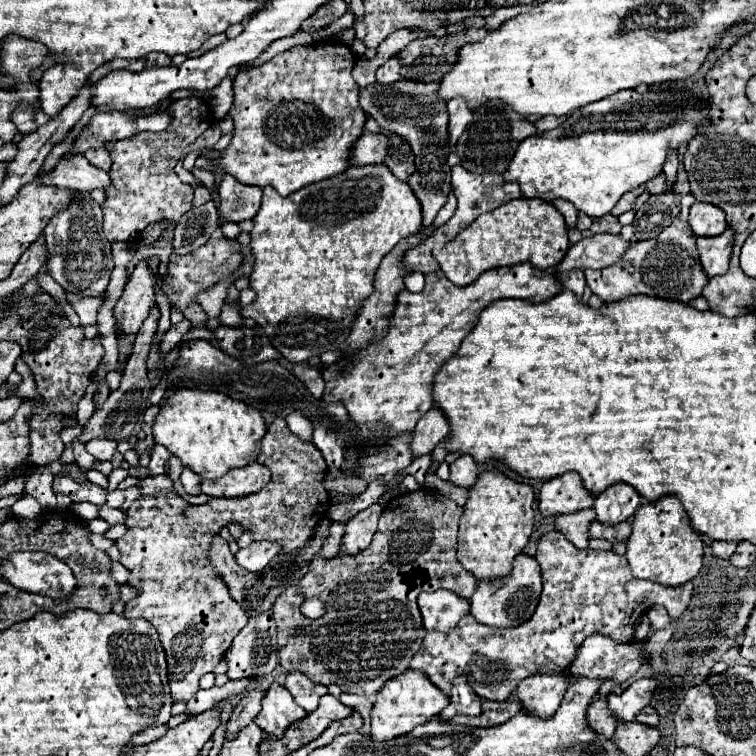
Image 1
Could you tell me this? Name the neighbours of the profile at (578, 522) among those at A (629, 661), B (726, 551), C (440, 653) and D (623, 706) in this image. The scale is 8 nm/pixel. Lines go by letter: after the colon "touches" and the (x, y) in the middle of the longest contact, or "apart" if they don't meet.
A: apart
B: apart
C: touches (571, 541)
D: apart

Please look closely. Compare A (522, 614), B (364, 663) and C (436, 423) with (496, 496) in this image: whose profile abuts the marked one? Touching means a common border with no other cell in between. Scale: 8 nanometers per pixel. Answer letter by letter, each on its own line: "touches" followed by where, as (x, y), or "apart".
A: touches (506, 575)
B: touches (456, 549)
C: apart

